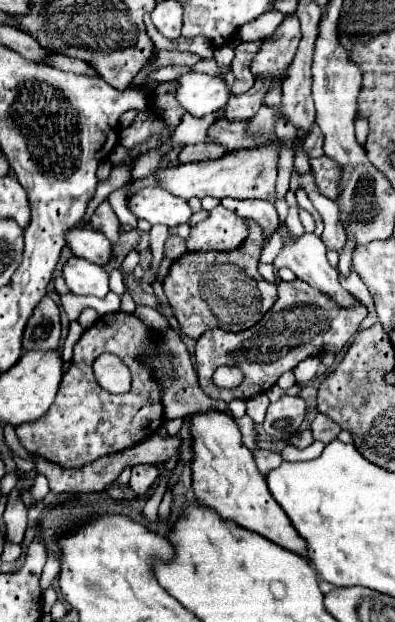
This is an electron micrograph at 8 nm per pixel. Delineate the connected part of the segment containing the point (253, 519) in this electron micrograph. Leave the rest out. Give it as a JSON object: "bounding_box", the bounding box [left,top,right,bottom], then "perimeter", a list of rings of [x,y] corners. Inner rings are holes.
{"bounding_box":[190,411,304,555],"perimeter":[[[198,411],[192,415],[190,419],[190,435],[192,435],[192,487],[194,487],[194,495],[200,503],[216,509],[220,513],[220,517],[232,519],[236,521],[240,527],[256,531],[260,535],[264,535],[266,539],[278,543],[280,547],[300,553],[304,555],[304,541],[300,541],[300,537],[296,537],[296,531],[292,529],[292,525],[288,525],[288,517],[284,517],[284,511],[280,509],[280,505],[276,505],[276,501],[272,501],[272,495],[268,493],[266,487],[266,479],[264,475],[258,471],[252,451],[248,447],[244,447],[242,443],[242,433],[238,429],[236,419],[230,413],[224,411]]]}

